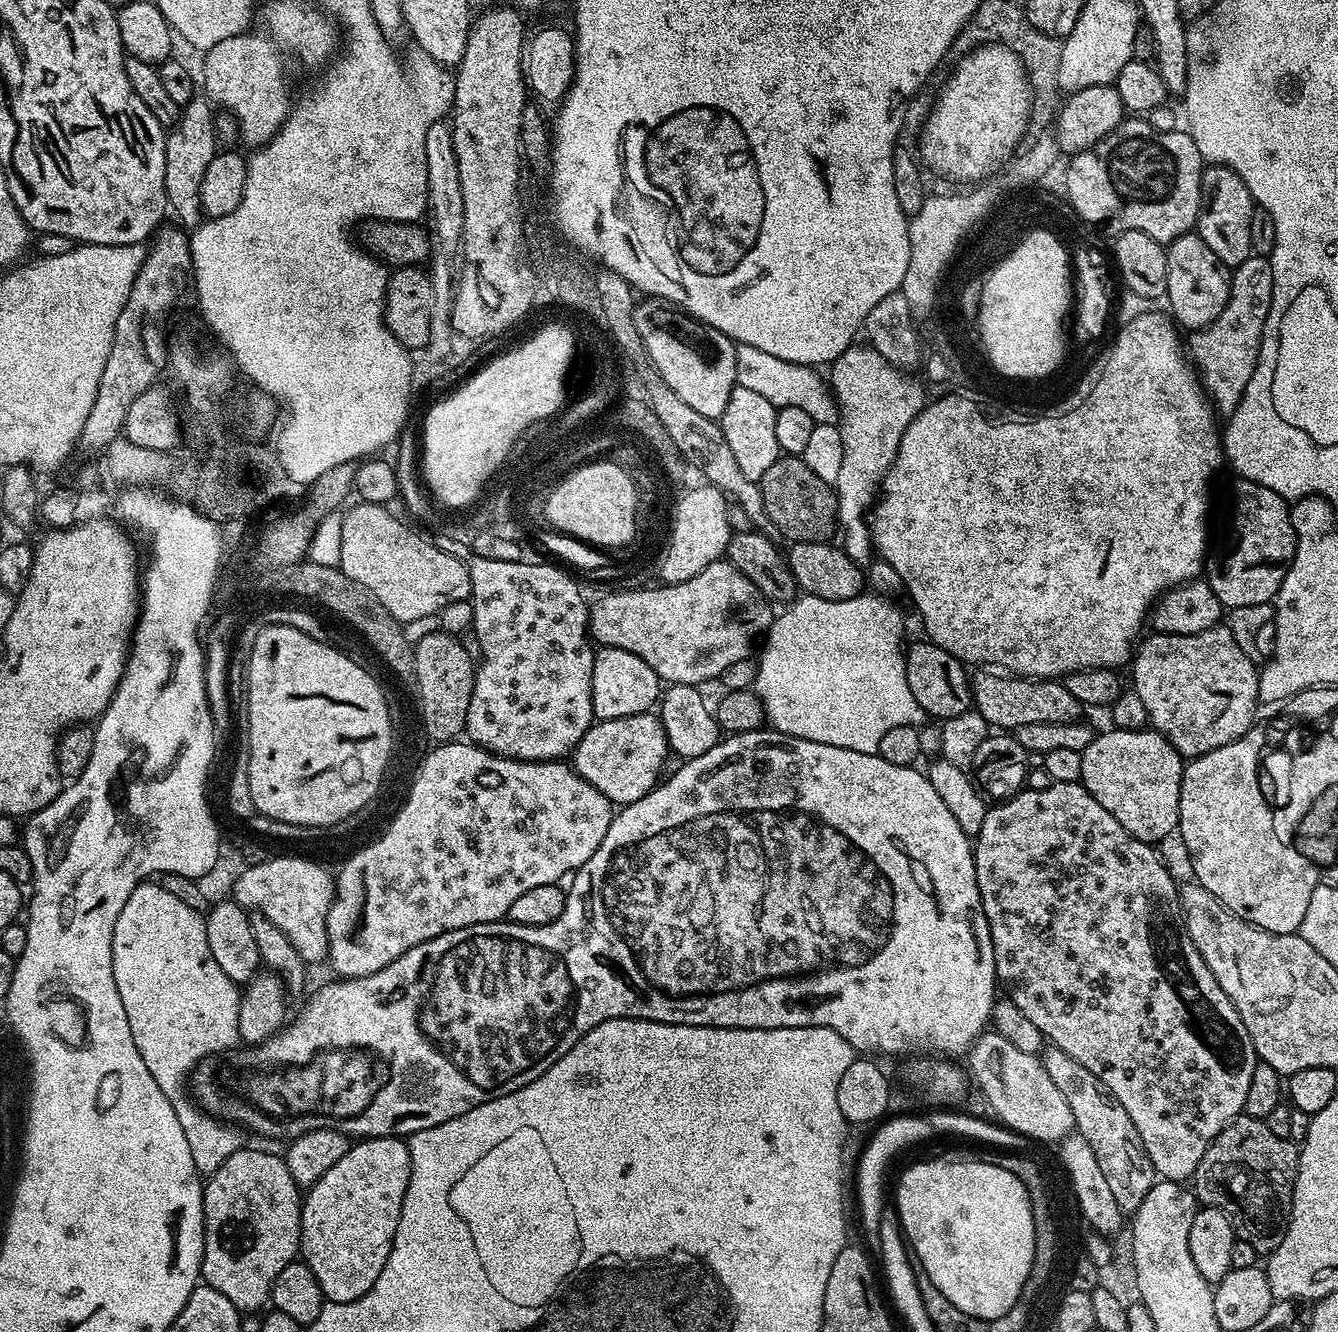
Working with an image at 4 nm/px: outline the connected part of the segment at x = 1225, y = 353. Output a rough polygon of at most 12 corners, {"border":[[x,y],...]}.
{"border":[[1272,262],[1231,269],[1226,310],[1186,352],[1220,414],[1238,406],[1260,357]]}

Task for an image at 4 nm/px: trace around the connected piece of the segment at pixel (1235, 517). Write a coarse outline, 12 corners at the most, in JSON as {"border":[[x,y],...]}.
{"border":[[1237,479],[1203,575],[1225,609],[1272,604],[1290,504]]}

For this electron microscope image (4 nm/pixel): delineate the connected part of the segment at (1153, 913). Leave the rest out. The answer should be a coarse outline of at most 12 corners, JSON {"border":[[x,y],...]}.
{"border":[[1083,784],[974,836],[997,981],[1191,1181],[1258,1061]]}

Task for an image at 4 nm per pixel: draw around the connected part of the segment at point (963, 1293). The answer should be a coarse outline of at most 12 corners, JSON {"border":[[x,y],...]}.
{"border":[[981,1160],[896,1184],[907,1243],[976,1316],[1000,1316],[1035,1256],[1026,1186]]}

